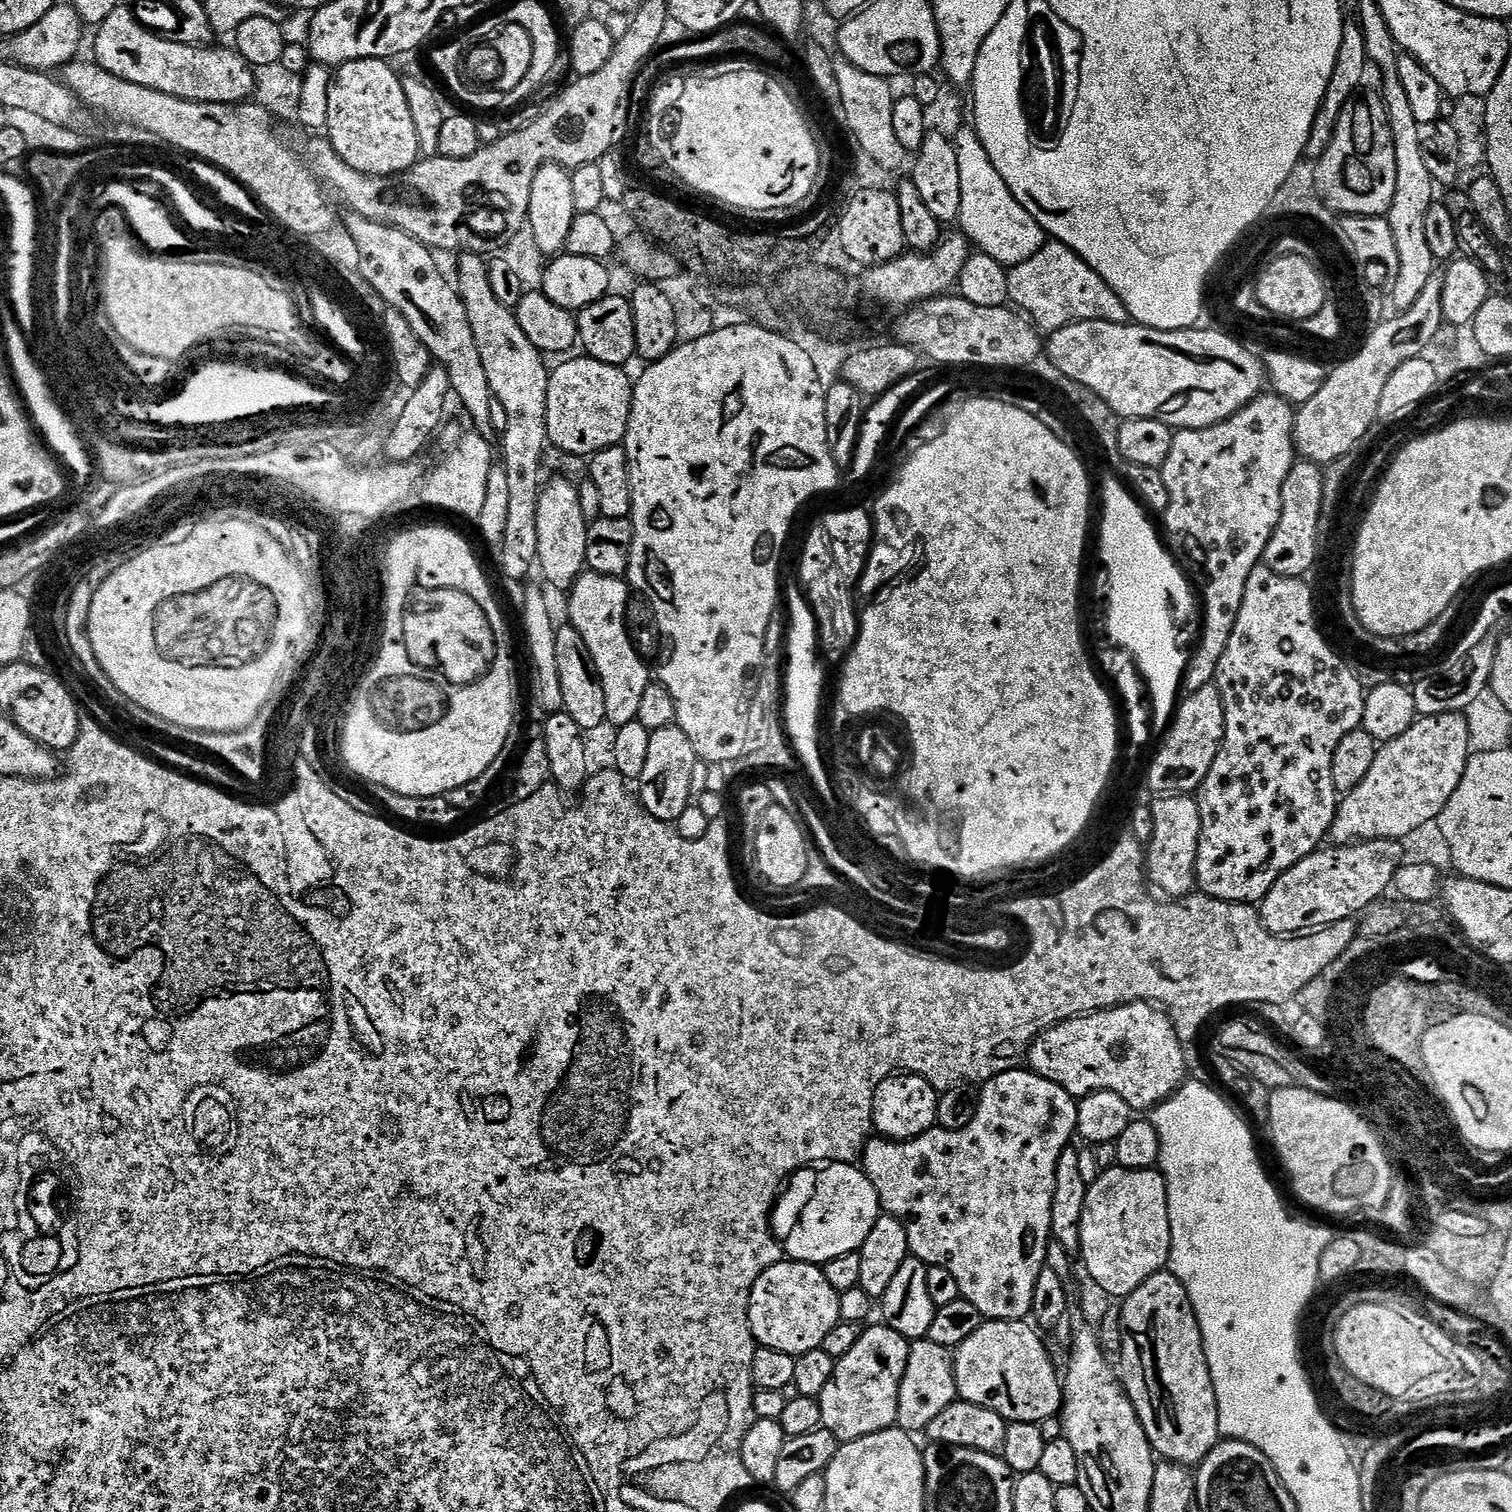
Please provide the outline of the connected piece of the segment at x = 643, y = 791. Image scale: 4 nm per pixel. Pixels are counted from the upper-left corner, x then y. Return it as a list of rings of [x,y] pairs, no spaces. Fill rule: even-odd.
[[[668,722],[665,728],[651,729],[652,737],[646,757],[646,770],[642,770],[638,781],[638,799],[654,818],[665,822],[676,822],[693,799],[692,779],[696,776],[698,757],[690,738],[682,734],[675,723]]]

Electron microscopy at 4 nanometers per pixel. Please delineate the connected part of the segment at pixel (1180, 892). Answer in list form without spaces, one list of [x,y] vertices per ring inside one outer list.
[[[1164,794],[1151,801],[1154,834],[1146,845],[1146,876],[1153,889],[1161,888],[1168,898],[1193,895],[1197,887],[1196,859],[1200,841],[1200,811],[1188,794]]]

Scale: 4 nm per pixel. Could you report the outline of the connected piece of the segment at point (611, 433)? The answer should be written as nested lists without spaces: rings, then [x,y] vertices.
[[[580,354],[577,360],[565,359],[563,362],[565,364],[560,364],[557,368],[553,367],[551,369],[548,378],[548,393],[546,394],[546,426],[548,427],[548,438],[550,444],[554,447],[560,447],[562,450],[569,451],[572,454],[585,456],[591,458],[596,455],[596,453],[606,450],[607,448],[614,448],[624,443],[624,435],[628,433],[628,423],[630,422],[630,414],[632,413],[632,389],[634,387],[633,377],[628,377],[624,373],[625,369],[623,367],[607,364],[606,362],[598,362],[593,360],[591,356],[587,354]]]

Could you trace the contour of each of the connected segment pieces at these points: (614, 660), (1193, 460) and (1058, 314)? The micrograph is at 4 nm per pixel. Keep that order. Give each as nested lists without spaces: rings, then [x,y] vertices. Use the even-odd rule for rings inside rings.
[[[586,570],[566,596],[567,623],[582,634],[586,646],[590,646],[590,654],[594,654],[594,666],[598,666],[602,690],[606,690],[607,723],[613,729],[638,719],[648,692],[648,668],[628,637],[628,588],[630,592],[627,579]]]
[[[1261,394],[1229,420],[1215,424],[1213,428],[1186,428],[1172,437],[1170,458],[1166,458],[1162,469],[1166,490],[1170,490],[1170,506],[1162,513],[1162,520],[1168,531],[1166,540],[1171,551],[1176,554],[1184,552],[1185,558],[1192,560],[1186,568],[1194,580],[1196,575],[1195,583],[1203,608],[1202,631],[1198,636],[1200,649],[1197,652],[1195,649],[1188,661],[1182,681],[1185,693],[1202,690],[1202,686],[1215,681],[1218,662],[1222,654],[1226,654],[1230,634],[1234,634],[1234,622],[1238,622],[1242,594],[1246,594],[1246,578],[1250,578],[1250,574],[1262,563],[1266,546],[1280,521],[1282,486],[1286,482],[1286,474],[1290,474],[1292,465],[1298,460],[1292,437],[1295,425],[1296,413],[1292,404],[1275,394]]]
[[[1059,242],[1045,243],[1034,258],[1010,269],[1008,298],[1037,329],[1048,334],[1078,322],[1101,320],[1127,324],[1130,320],[1122,298],[1102,282],[1100,275],[1081,256]]]

